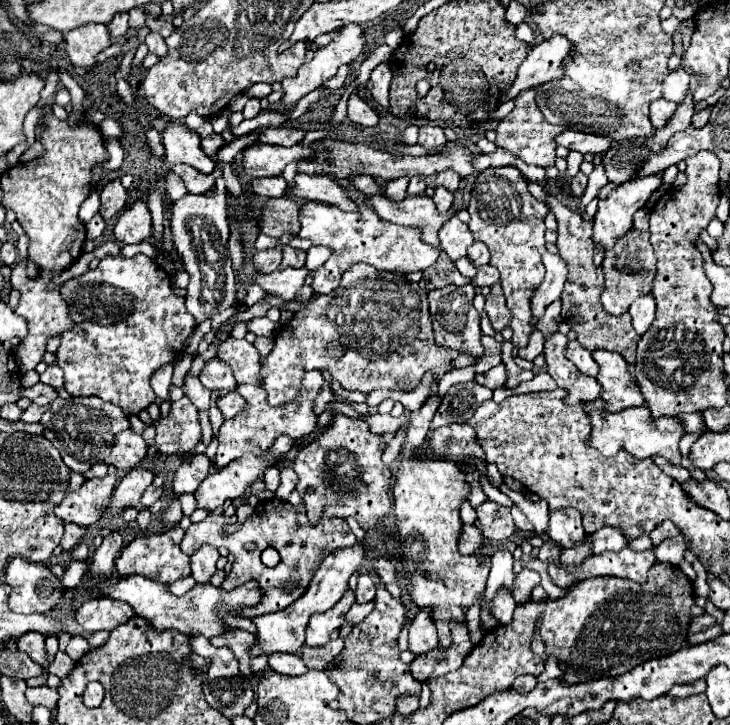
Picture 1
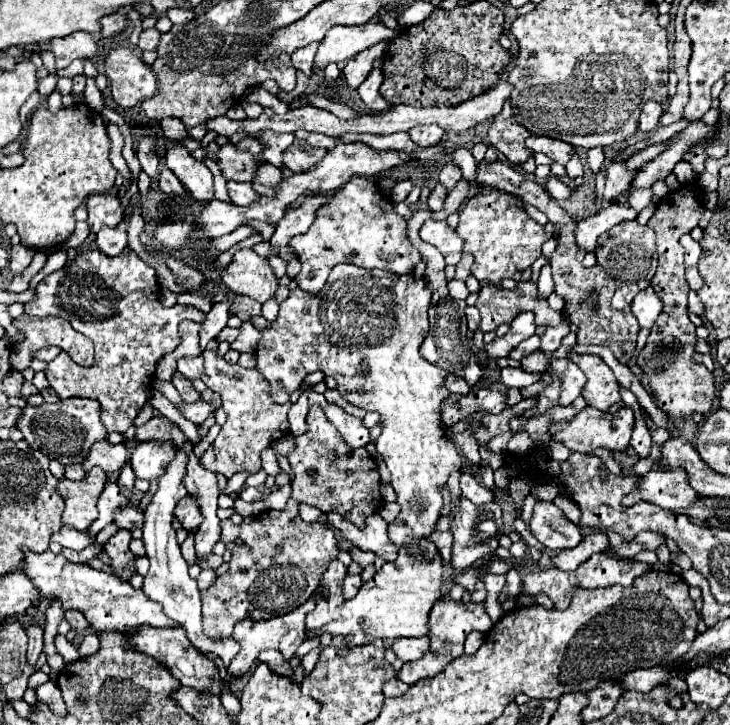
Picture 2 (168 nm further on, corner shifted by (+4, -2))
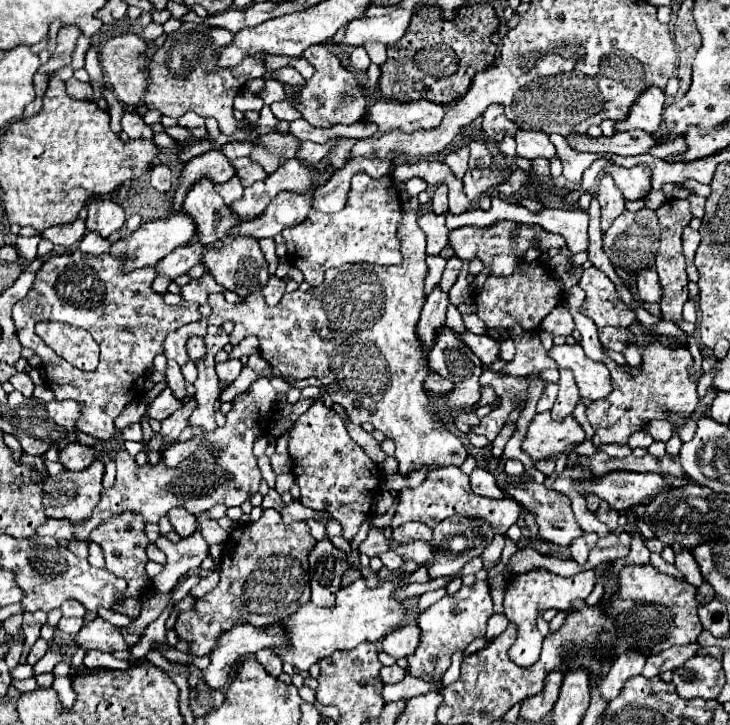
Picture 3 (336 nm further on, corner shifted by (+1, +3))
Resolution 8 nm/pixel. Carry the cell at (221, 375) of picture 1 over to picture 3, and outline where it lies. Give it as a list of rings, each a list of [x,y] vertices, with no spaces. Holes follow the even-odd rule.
[[[197,321],[197,323],[183,325],[183,327],[181,327],[179,331],[175,331],[175,333],[169,333],[167,339],[165,339],[165,345],[163,345],[163,347],[165,347],[165,357],[177,361],[179,365],[185,365],[185,363],[189,361],[187,349],[185,349],[185,343],[187,343],[189,335],[205,337],[205,335],[207,335],[207,327],[199,327],[199,321]]]

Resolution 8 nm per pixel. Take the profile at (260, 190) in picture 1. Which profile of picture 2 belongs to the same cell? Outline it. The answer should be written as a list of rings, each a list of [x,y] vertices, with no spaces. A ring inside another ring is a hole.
[[[228,182],[228,196],[236,206],[250,206],[256,200],[256,192],[250,182]]]

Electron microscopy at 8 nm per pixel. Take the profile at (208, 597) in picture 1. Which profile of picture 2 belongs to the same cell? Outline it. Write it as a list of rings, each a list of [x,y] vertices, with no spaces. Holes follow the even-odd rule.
[[[24,548],[22,572],[28,574],[28,578],[38,590],[38,598],[32,602],[34,608],[38,608],[44,600],[48,602],[60,600],[64,610],[70,608],[80,610],[96,632],[118,630],[118,632],[132,634],[142,626],[154,626],[154,628],[168,626],[168,618],[160,610],[160,604],[148,600],[148,596],[142,594],[142,590],[134,590],[130,582],[120,582],[116,576],[102,570],[94,570],[92,566],[72,564],[62,554],[54,554],[52,550],[36,554]]]

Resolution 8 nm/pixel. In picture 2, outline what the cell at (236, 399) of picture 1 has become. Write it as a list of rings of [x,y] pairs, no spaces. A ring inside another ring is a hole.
[[[204,400],[194,402],[194,404],[180,402],[180,404],[176,404],[176,408],[178,408],[178,412],[180,412],[186,420],[194,422],[196,426],[198,426],[198,424],[202,424],[202,422],[208,418],[208,414],[210,414],[210,412],[214,412],[214,408],[212,408],[208,402],[204,402]]]

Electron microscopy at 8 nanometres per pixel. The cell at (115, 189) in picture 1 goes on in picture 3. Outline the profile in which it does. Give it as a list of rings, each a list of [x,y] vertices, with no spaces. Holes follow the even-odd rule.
[[[95,197],[89,205],[89,217],[87,217],[87,229],[97,231],[103,237],[111,237],[115,231],[119,231],[125,223],[125,211],[119,203],[115,203],[109,197]]]

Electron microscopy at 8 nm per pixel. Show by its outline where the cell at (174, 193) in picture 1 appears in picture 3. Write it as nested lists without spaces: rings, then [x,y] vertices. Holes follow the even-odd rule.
[[[125,113],[123,119],[121,119],[121,127],[131,139],[153,141],[153,129],[147,123],[143,123],[143,117],[137,115],[137,113]]]

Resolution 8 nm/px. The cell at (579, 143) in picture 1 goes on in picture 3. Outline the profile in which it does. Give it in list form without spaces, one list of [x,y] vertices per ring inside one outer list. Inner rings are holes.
[[[517,131],[515,135],[517,141],[517,155],[525,159],[537,159],[537,157],[555,157],[557,149],[549,141],[549,135],[541,131]]]

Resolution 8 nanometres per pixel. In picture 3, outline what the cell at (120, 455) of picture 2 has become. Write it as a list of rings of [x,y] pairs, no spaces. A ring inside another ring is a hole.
[[[71,443],[67,445],[67,449],[61,451],[61,463],[69,471],[83,471],[87,465],[91,465],[91,461],[97,461],[99,457],[101,457],[101,451],[81,443]]]

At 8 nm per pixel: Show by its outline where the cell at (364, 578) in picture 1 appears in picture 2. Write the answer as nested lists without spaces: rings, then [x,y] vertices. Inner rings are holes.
[[[346,576],[346,578],[344,578],[344,584],[342,584],[342,594],[344,594],[344,598],[346,598],[346,600],[348,600],[348,598],[354,598],[354,596],[358,594],[360,586],[362,586],[360,576]]]

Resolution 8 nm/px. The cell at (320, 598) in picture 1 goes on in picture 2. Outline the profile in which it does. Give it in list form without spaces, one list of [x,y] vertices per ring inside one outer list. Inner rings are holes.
[[[312,596],[304,606],[296,608],[296,610],[284,614],[284,616],[276,616],[276,618],[268,618],[268,620],[260,620],[260,622],[254,622],[254,620],[250,620],[250,618],[240,620],[240,622],[234,626],[234,632],[232,632],[232,638],[240,644],[240,652],[238,652],[238,654],[234,656],[234,660],[230,662],[228,674],[230,674],[230,676],[236,676],[236,678],[248,674],[248,672],[250,672],[250,666],[252,666],[254,660],[256,660],[256,656],[258,656],[264,648],[274,648],[274,650],[278,650],[278,652],[284,656],[284,660],[290,660],[290,658],[294,656],[296,648],[306,640],[306,634],[304,634],[304,630],[306,630],[306,626],[304,626],[304,616],[306,616],[310,610],[314,610],[314,604],[316,604],[316,602],[314,602],[314,596]]]

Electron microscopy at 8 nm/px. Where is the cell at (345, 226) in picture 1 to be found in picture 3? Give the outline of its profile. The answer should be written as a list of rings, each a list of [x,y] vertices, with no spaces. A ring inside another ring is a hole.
[[[355,173],[347,205],[341,213],[329,215],[311,211],[303,223],[291,229],[283,229],[281,235],[287,243],[287,261],[303,271],[305,281],[311,287],[323,283],[327,269],[341,267],[345,263],[399,265],[403,261],[401,241],[397,237],[399,221],[385,221],[385,215],[403,215],[399,191],[393,179],[389,175],[373,179],[367,173]]]

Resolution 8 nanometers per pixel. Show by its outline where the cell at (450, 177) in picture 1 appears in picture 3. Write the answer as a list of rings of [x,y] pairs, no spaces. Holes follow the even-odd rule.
[[[463,147],[463,149],[457,149],[457,151],[449,153],[445,157],[445,163],[455,173],[455,177],[461,179],[467,173],[467,159],[469,159],[469,147]]]

